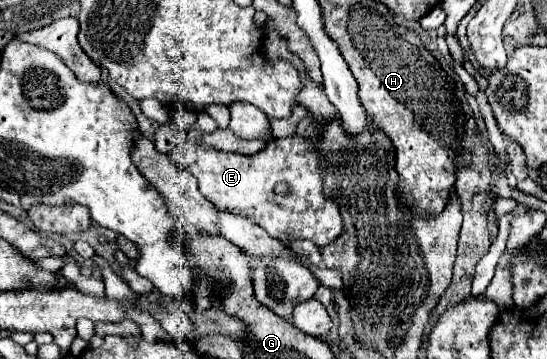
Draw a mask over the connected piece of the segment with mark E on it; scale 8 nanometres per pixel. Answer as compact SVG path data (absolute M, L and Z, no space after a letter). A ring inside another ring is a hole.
M292 136L292 138L274 138L266 144L264 150L252 156L242 156L242 154L232 154L232 152L220 152L204 144L196 142L184 142L176 146L170 152L170 158L174 164L182 170L188 170L190 174L196 176L198 188L206 200L210 200L214 206L246 216L258 226L262 226L272 238L288 244L294 240L312 240L316 246L326 246L330 244L340 232L342 232L342 216L338 212L338 206L332 200L326 200L322 196L322 166L320 166L320 156L316 146L312 142L306 142L302 136ZM284 180L290 186L290 196L278 196L274 194L276 182Z

